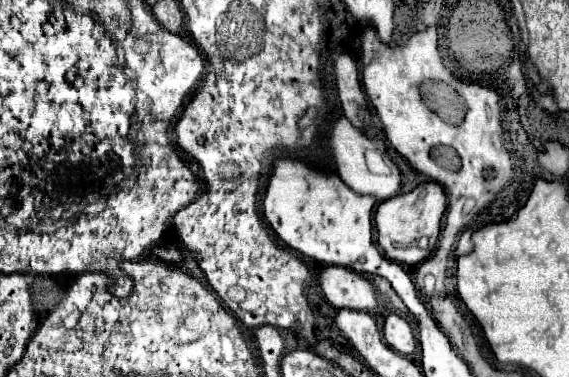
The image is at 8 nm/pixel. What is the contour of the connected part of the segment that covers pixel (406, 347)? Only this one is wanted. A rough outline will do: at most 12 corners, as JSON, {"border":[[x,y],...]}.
{"border":[[391,312],[383,338],[409,356],[415,352],[411,324]]}

